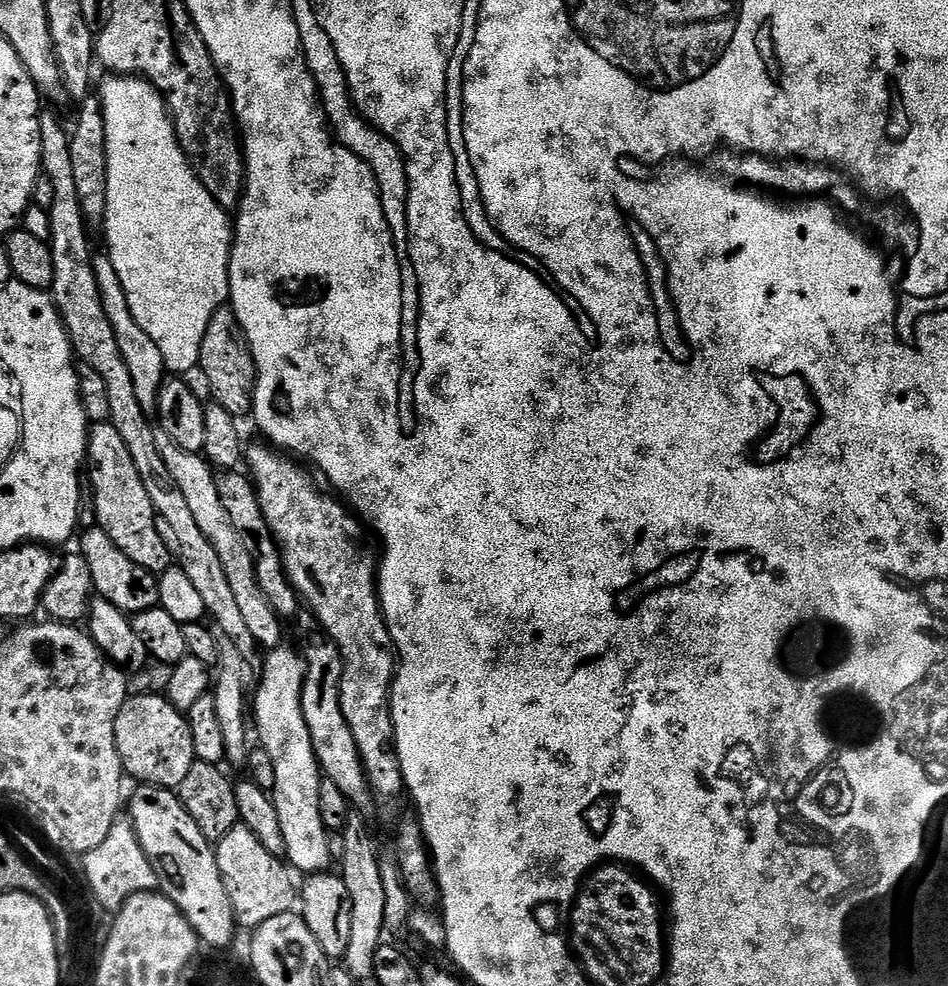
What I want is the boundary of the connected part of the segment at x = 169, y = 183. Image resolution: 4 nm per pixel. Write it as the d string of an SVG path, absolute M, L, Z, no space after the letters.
M108 74L105 77L98 89L98 95L106 122L108 177L106 178L106 214L102 225L104 240L108 243L106 254L110 258L110 262L114 262L114 271L118 273L118 278L122 281L123 288L126 289L126 302L130 302L130 314L134 314L134 322L138 322L138 326L142 326L142 330L146 330L146 335L158 345L165 369L172 374L188 374L184 372L190 371L191 368L195 369L199 365L202 338L206 338L206 326L210 326L210 318L214 318L214 314L219 308L225 307L229 303L230 274L228 267L232 257L234 224L226 209L218 202L214 202L210 190L206 190L206 186L202 186L202 182L190 166L190 162L176 137L176 128L172 125L168 106L164 103L164 98L156 87L150 81L140 79L139 76Z

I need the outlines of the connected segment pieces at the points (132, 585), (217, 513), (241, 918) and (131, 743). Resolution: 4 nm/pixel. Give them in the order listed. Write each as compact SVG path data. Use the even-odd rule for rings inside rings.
M97 526L81 531L78 536L79 540L78 552L89 564L92 586L99 599L110 602L114 606L118 606L118 610L129 614L145 612L159 605L158 586L160 581L157 573L138 566L138 562L130 562L130 558L126 558L126 554L122 554L122 550L118 550L118 546L114 546L110 534L106 534Z
M160 430L156 433L156 446L158 454L162 454L162 462L166 462L166 470L170 470L170 478L178 482L178 490L186 498L190 506L190 514L194 514L194 522L202 529L202 534L210 538L210 546L218 554L222 562L222 570L226 570L226 578L230 582L230 590L234 590L234 599L242 610L242 618L246 618L246 626L250 634L254 634L257 645L261 649L271 650L281 647L284 632L280 629L281 621L275 610L266 602L262 590L256 582L256 575L252 569L252 559L248 551L244 549L242 538L238 530L234 530L234 522L230 522L230 514L222 510L222 498L218 498L218 486L216 485L217 473L211 464L198 452L187 452Z
M245 824L232 828L215 849L218 874L222 874L222 886L226 886L226 894L230 894L230 906L241 929L255 930L277 914L293 911L298 900L298 884L292 881L289 865L281 857L270 854Z
M129 695L114 726L114 738L120 755L120 765L125 773L144 786L179 789L180 783L190 774L190 766L196 763L194 738L190 738L190 726L185 713L180 712L163 695Z

